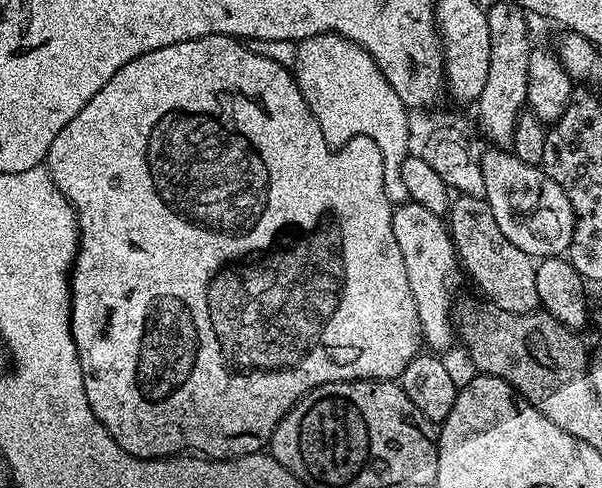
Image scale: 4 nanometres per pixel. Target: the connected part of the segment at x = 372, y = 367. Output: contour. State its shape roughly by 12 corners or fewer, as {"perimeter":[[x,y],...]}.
{"perimeter":[[234,36],[50,142],[144,460],[422,352],[382,150]]}

